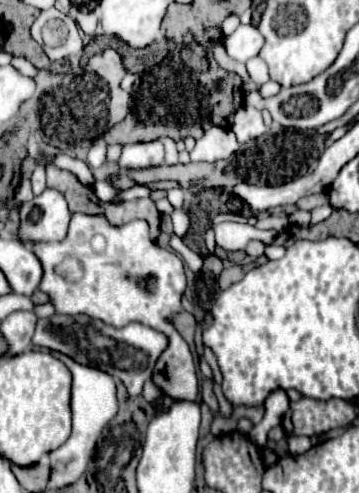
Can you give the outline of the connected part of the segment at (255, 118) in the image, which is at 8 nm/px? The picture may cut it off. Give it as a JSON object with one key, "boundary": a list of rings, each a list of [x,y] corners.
{"boundary":[[[244,104],[244,106],[236,112],[236,116],[234,116],[232,132],[236,134],[236,138],[238,138],[240,144],[262,136],[262,134],[266,132],[266,126],[264,126],[264,122],[262,122],[260,110]]]}

